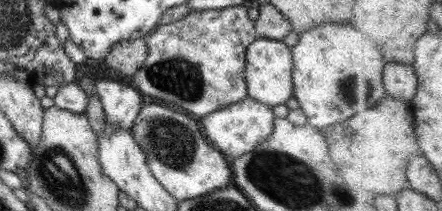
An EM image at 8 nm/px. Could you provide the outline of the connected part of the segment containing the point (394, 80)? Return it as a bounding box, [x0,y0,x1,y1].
[385,63,418,99]

